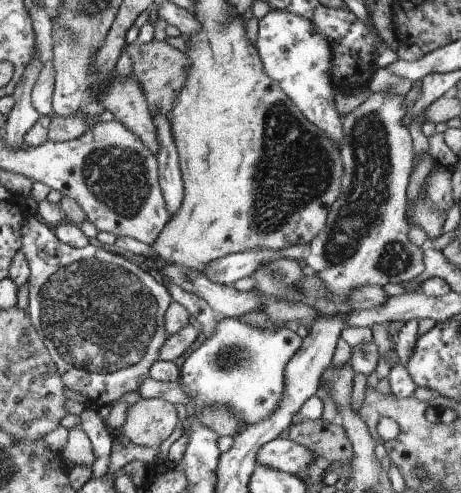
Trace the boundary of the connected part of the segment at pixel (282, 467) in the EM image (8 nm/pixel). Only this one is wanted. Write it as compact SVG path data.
M272 439L256 450L256 464L293 475L304 472L315 457L304 446L290 439Z

